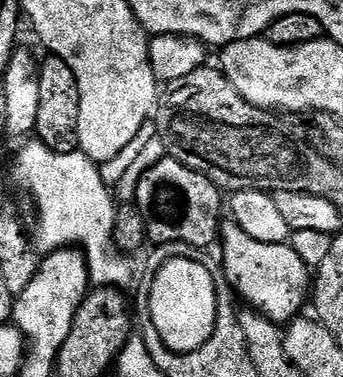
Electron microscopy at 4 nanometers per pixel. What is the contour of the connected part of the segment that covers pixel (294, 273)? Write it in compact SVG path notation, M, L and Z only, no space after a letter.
M228 221L221 226L218 236L219 246L224 246L224 259L222 266L227 278L228 284L232 287L233 292L241 300L245 299L247 306L251 310L257 311L259 315L265 315L270 322L277 325L287 325L301 314L300 311L310 299L310 268L294 253L294 249L288 243L259 243L250 237L236 223Z

